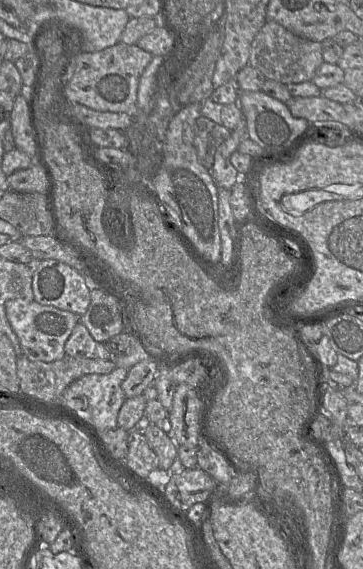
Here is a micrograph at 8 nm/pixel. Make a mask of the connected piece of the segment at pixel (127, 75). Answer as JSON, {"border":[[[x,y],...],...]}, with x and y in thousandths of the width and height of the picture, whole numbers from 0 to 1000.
{"border":[[[336,74],[270,91],[201,93],[171,151],[174,174],[275,197],[366,200],[383,137],[419,102],[377,79]]]}

